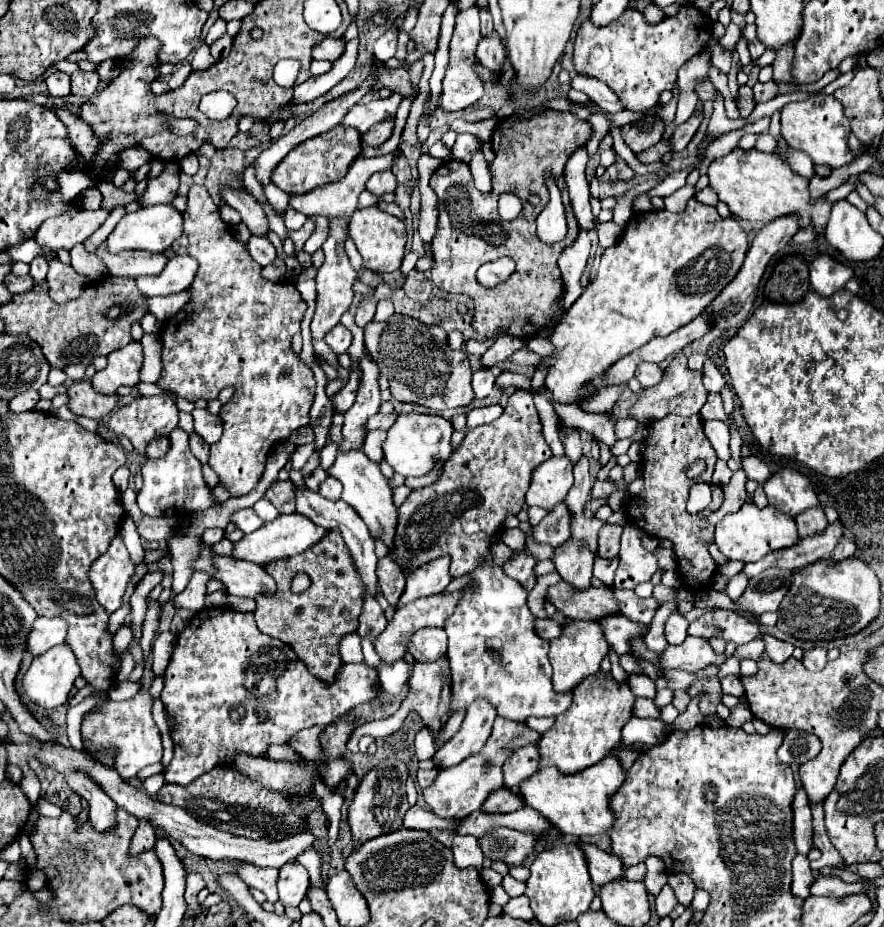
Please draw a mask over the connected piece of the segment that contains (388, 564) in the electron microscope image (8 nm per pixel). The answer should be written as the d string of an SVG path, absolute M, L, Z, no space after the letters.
M390 556L378 560L378 580L386 600L396 606L406 586L406 574L402 574L402 568Z

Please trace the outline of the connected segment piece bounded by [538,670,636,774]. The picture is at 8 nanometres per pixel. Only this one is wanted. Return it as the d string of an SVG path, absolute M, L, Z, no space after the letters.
M598 672L572 694L572 706L560 714L554 726L542 734L538 746L542 762L540 766L558 766L566 774L576 774L612 752L622 740L622 728L632 718L636 696L630 692L628 682L618 684L610 672Z

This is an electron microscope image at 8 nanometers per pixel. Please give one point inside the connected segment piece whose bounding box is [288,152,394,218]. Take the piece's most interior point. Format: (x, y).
(341, 197)

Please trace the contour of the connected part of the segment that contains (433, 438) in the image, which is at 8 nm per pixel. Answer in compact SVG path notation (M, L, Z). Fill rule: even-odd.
M400 414L394 426L388 430L388 438L384 442L386 462L394 468L394 472L402 476L424 476L434 468L438 460L444 460L452 454L450 438L454 434L452 422L442 416L428 414Z

